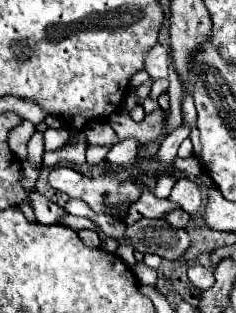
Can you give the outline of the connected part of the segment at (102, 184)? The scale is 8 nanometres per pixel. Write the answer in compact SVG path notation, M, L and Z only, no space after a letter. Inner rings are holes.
M53 168L49 174L49 184L53 188L69 194L71 198L83 200L95 214L111 214L111 216L119 216L119 218L127 218L129 206L133 202L137 202L141 196L141 188L133 180L117 180L113 176L87 178L73 168ZM115 208L117 208L117 212L115 212Z

